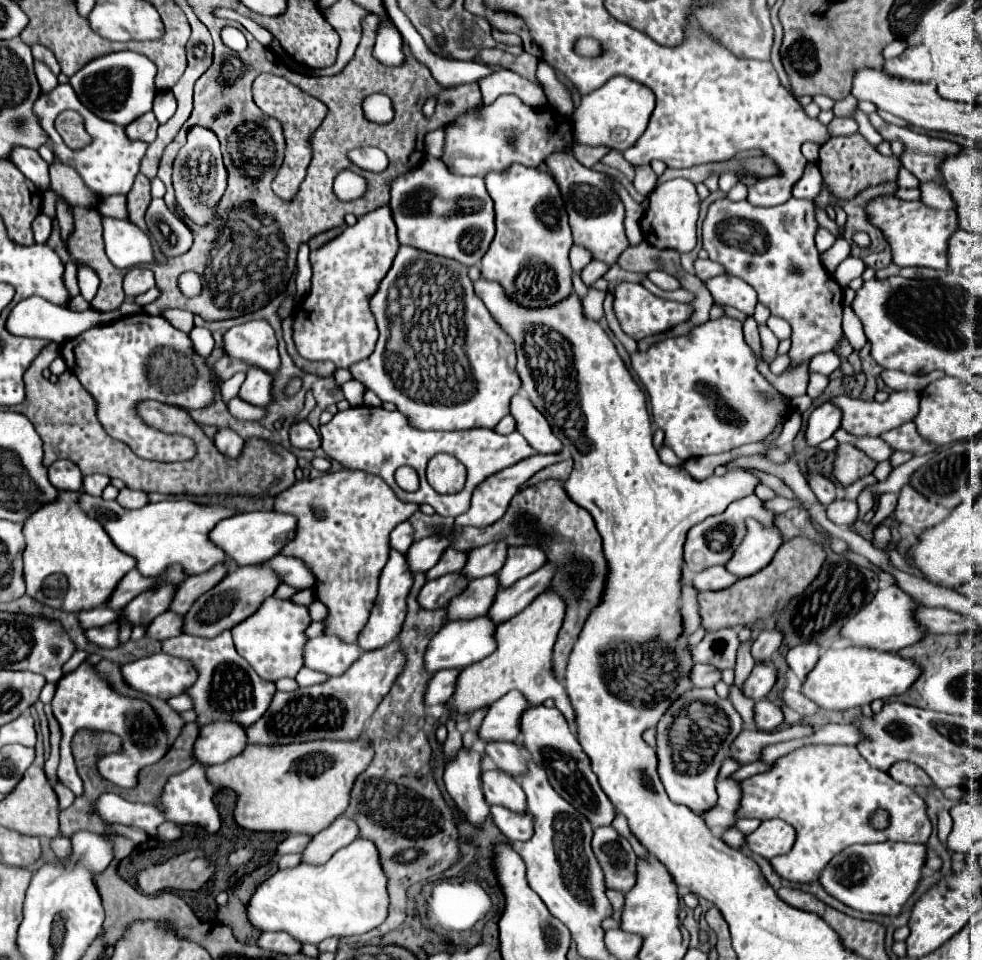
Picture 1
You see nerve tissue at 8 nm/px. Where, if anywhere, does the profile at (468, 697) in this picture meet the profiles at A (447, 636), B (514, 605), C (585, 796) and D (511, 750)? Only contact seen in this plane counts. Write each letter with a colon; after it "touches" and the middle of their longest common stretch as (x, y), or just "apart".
A: touches (488, 654)
B: touches (524, 608)
C: touches (564, 717)
D: apart

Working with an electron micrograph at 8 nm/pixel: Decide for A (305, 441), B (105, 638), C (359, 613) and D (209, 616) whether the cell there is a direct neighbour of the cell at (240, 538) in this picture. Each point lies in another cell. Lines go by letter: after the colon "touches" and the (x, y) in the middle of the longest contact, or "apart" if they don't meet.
A: apart
B: apart
C: touches (296, 525)
D: touches (247, 564)

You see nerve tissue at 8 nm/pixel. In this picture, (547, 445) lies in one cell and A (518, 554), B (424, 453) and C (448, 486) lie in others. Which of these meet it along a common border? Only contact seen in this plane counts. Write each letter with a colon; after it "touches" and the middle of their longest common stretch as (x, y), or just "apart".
A: apart
B: touches (526, 440)
C: apart

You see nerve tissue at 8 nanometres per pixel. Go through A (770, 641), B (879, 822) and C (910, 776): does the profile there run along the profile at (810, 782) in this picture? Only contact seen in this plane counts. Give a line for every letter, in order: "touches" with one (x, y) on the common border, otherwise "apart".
A: apart
B: touches (870, 819)
C: touches (899, 782)

